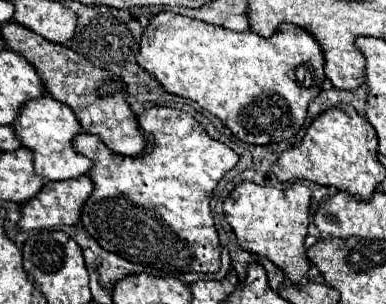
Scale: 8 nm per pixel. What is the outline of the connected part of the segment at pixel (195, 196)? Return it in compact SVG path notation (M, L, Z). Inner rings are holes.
M152 106L136 114L136 120L146 136L146 148L142 156L122 156L110 152L96 136L78 134L74 138L74 150L92 160L88 172L94 182L94 192L82 206L80 222L86 232L108 252L126 256L128 262L150 266L166 274L204 272L214 274L220 270L220 242L210 216L210 194L218 180L234 168L238 154L222 142L212 140L204 128L186 112Z

